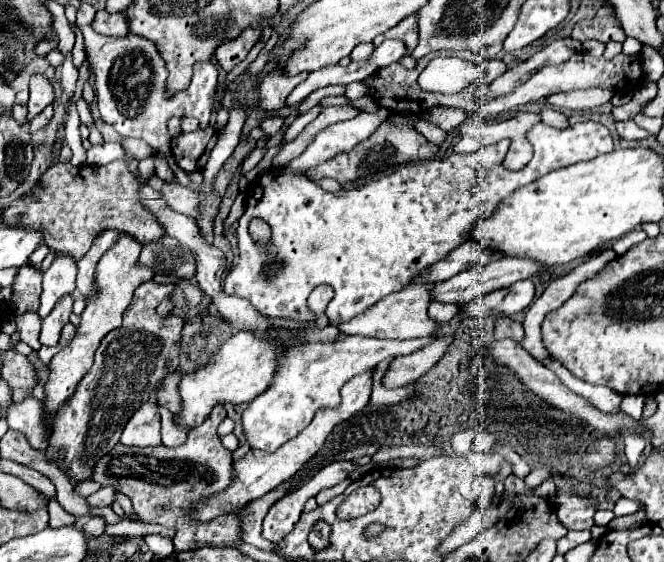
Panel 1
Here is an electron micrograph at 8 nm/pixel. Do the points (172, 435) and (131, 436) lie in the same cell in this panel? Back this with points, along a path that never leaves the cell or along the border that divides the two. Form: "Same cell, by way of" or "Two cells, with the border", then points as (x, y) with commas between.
Two cells, with the border (158, 405), (158, 412), (163, 423), (163, 427), (161, 428), (161, 443)

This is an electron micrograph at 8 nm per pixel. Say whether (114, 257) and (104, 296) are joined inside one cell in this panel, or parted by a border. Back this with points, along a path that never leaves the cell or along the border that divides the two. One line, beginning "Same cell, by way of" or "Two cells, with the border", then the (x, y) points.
Same cell, by way of (113, 278)

